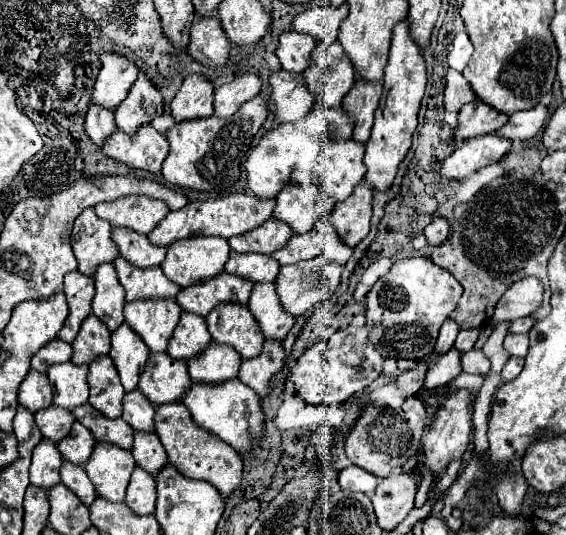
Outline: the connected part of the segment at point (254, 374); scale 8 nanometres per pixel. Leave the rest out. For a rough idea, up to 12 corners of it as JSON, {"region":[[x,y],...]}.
{"region":[[266,341],[260,357],[242,361],[238,379],[260,399],[270,393],[286,353]]}

